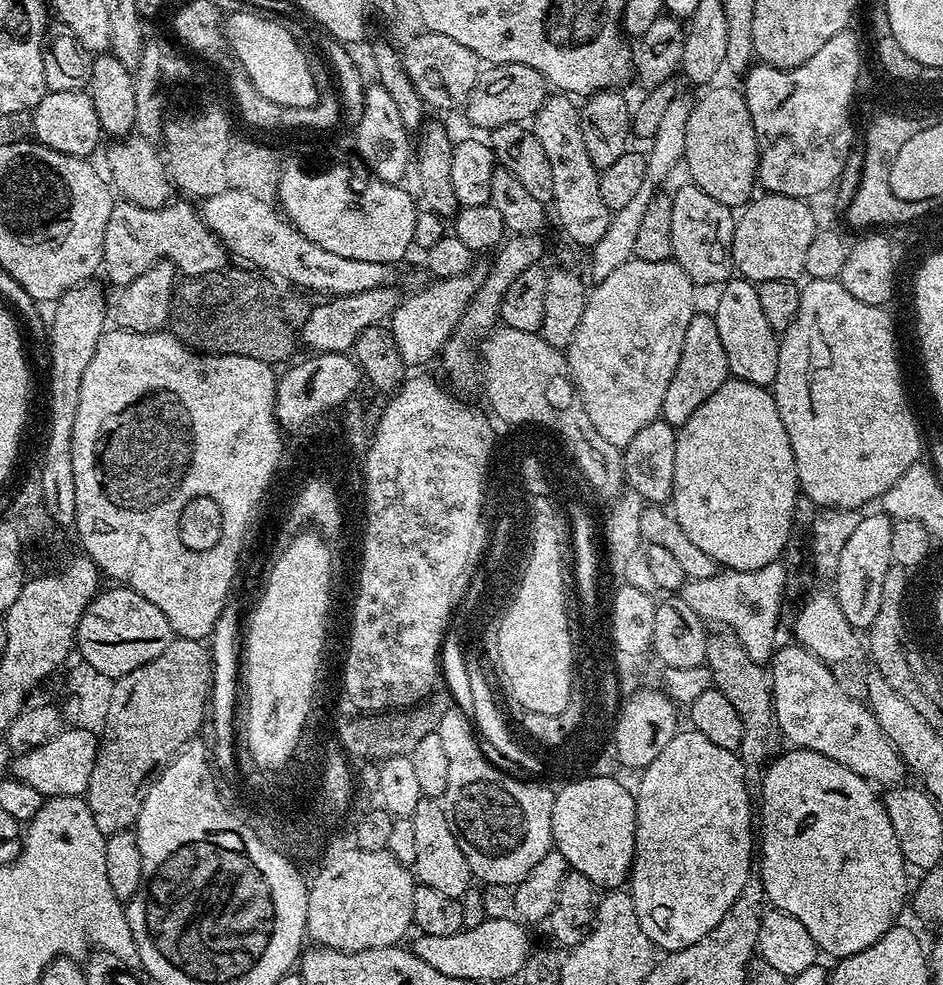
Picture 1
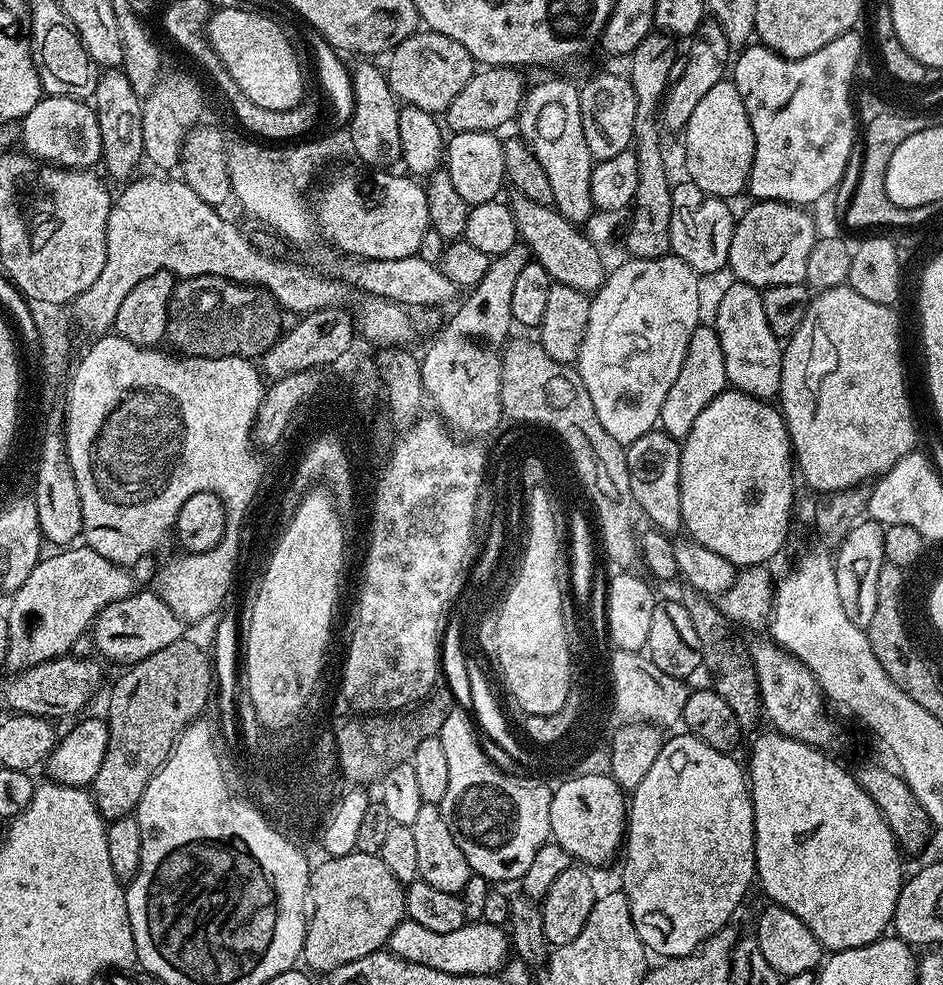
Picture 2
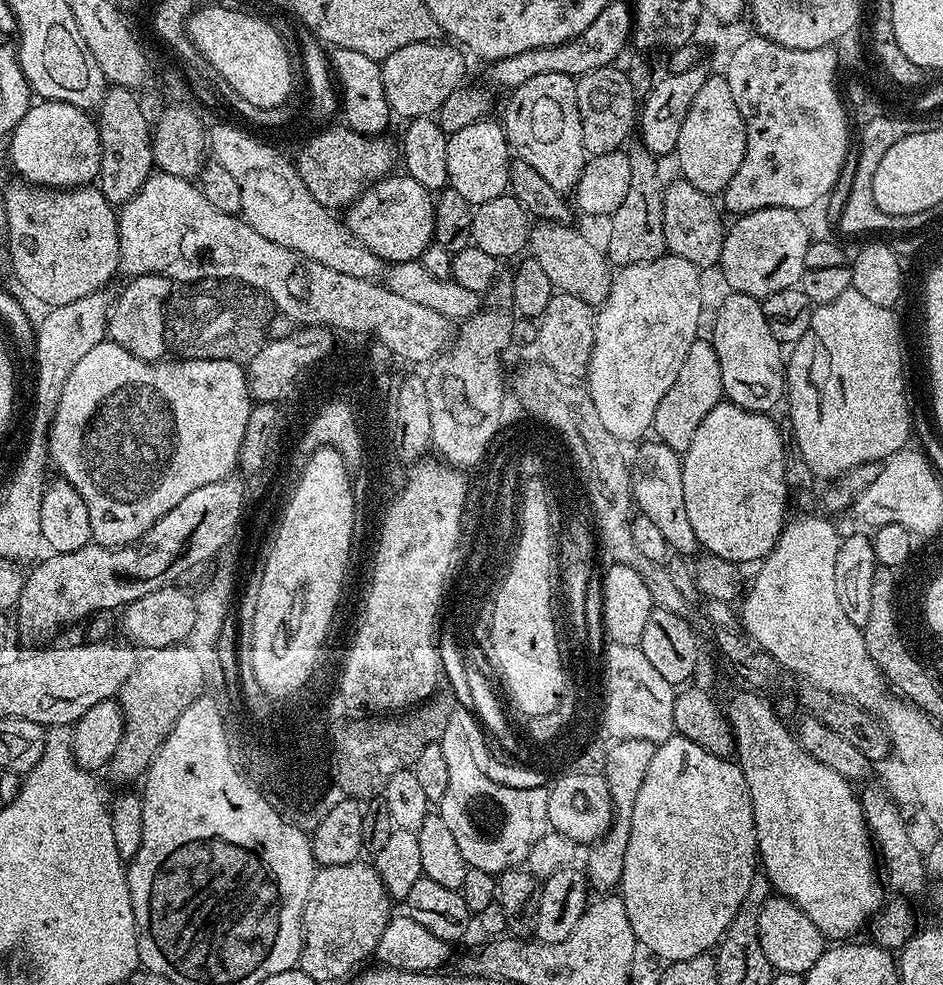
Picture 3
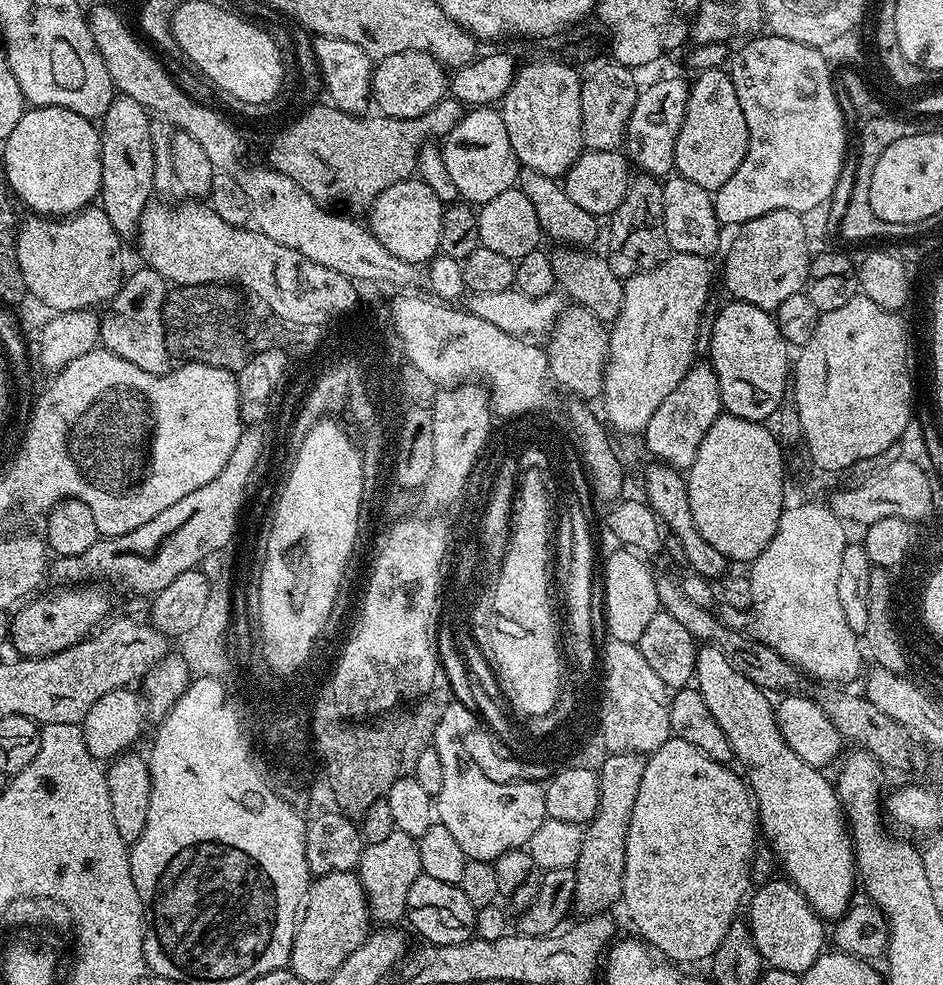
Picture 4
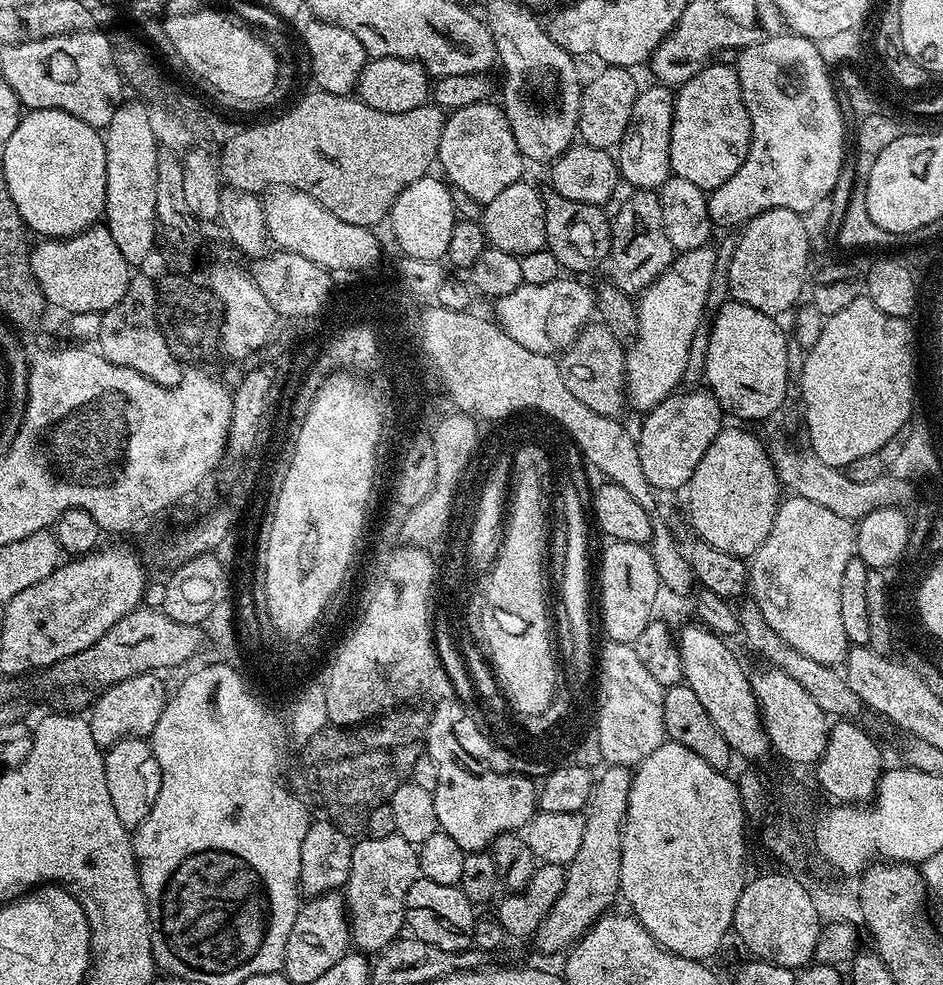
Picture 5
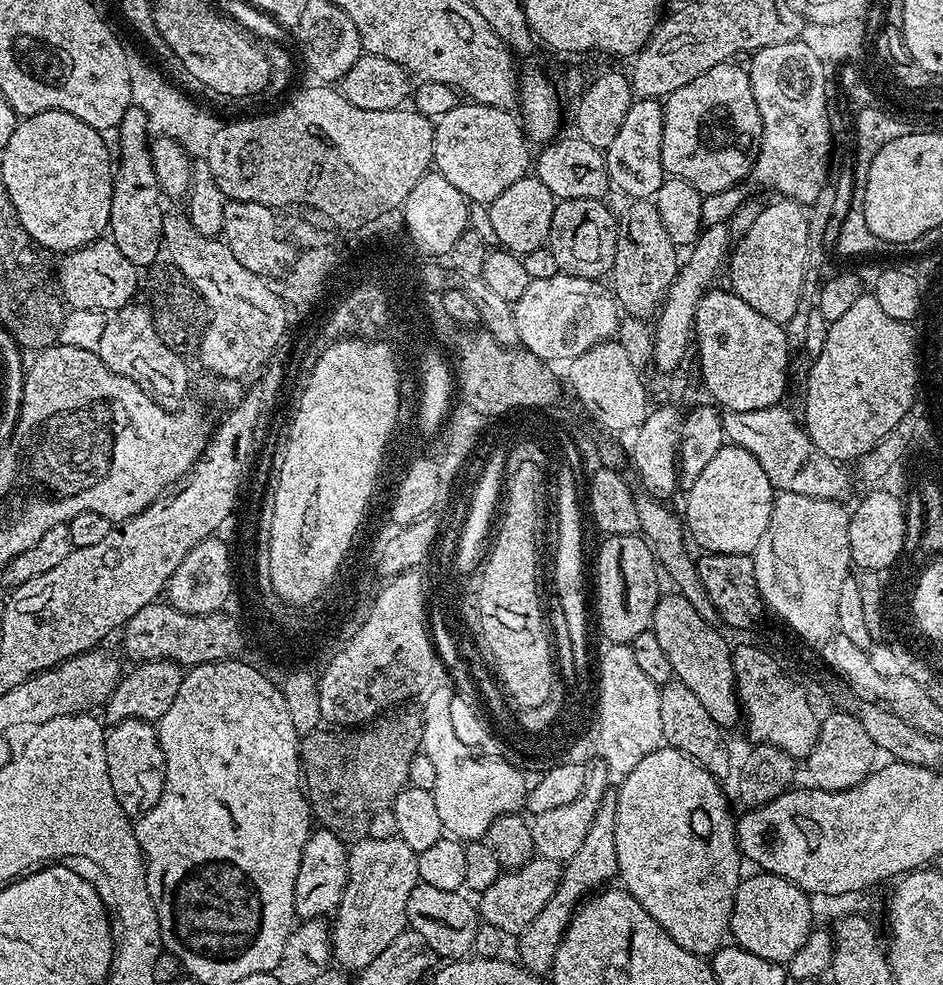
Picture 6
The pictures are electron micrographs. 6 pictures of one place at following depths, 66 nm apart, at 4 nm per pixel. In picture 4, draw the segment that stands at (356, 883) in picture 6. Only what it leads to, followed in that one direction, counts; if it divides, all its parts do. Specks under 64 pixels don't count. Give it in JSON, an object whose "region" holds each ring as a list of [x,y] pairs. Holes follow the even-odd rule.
{"region":[[[394,831],[378,845],[377,850],[363,851],[358,875],[366,893],[371,917],[384,926],[399,923],[407,913],[406,899],[411,883],[421,874],[419,841],[405,832]]]}

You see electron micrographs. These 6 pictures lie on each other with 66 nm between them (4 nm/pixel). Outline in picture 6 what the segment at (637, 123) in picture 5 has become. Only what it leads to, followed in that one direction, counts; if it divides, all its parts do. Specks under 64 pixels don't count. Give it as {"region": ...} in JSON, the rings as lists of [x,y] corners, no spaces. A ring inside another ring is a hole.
{"region":[[[633,99],[626,118],[618,129],[614,142],[604,152],[608,163],[608,179],[613,189],[621,188],[632,200],[647,200],[655,197],[656,191],[666,179],[662,166],[662,126],[664,106],[659,99]]]}

